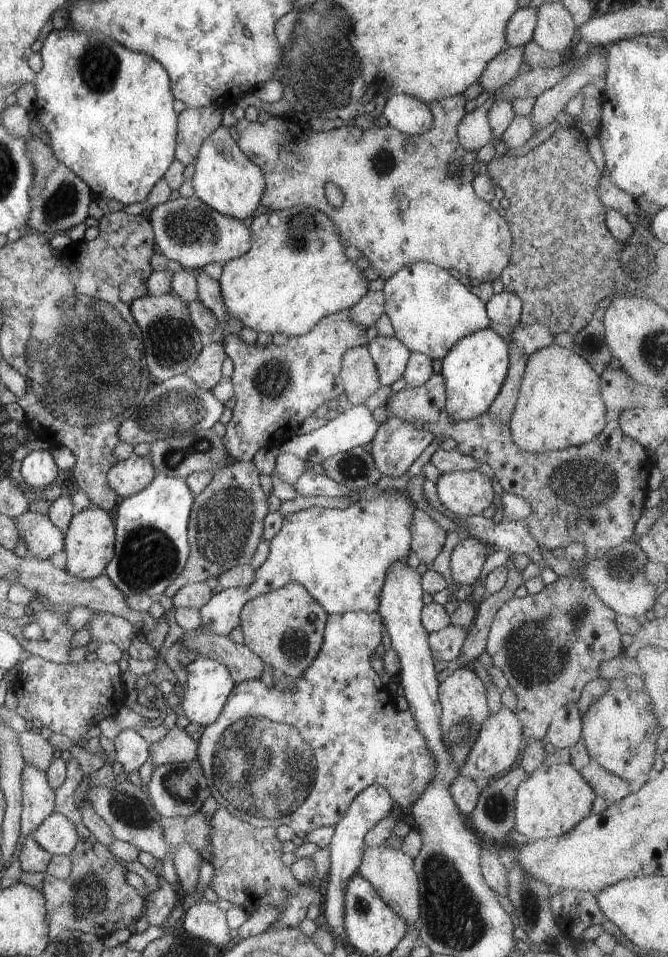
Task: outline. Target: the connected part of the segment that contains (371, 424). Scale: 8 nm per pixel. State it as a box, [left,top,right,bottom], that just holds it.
[279,405,379,466]

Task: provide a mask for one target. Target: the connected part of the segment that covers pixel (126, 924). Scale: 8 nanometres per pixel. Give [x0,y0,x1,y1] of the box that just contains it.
[41,838,145,941]

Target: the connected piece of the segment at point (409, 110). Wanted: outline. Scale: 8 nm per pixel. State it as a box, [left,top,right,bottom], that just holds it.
[382,96,433,135]

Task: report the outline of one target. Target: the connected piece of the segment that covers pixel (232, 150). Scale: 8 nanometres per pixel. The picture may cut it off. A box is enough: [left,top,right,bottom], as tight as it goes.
[191,125,266,222]

